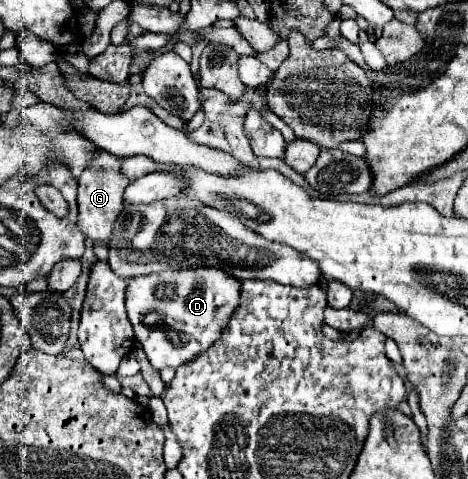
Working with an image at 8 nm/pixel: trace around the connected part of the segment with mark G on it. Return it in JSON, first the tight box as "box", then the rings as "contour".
{"box":[77,153,127,245],"contour":[[[101,153],[99,161],[91,165],[91,169],[85,169],[79,177],[79,195],[77,195],[77,205],[79,205],[79,217],[77,217],[77,227],[81,233],[91,239],[91,241],[103,241],[109,245],[113,225],[123,211],[123,185],[127,185],[125,177],[119,177],[119,163],[115,161],[113,155]]]}

